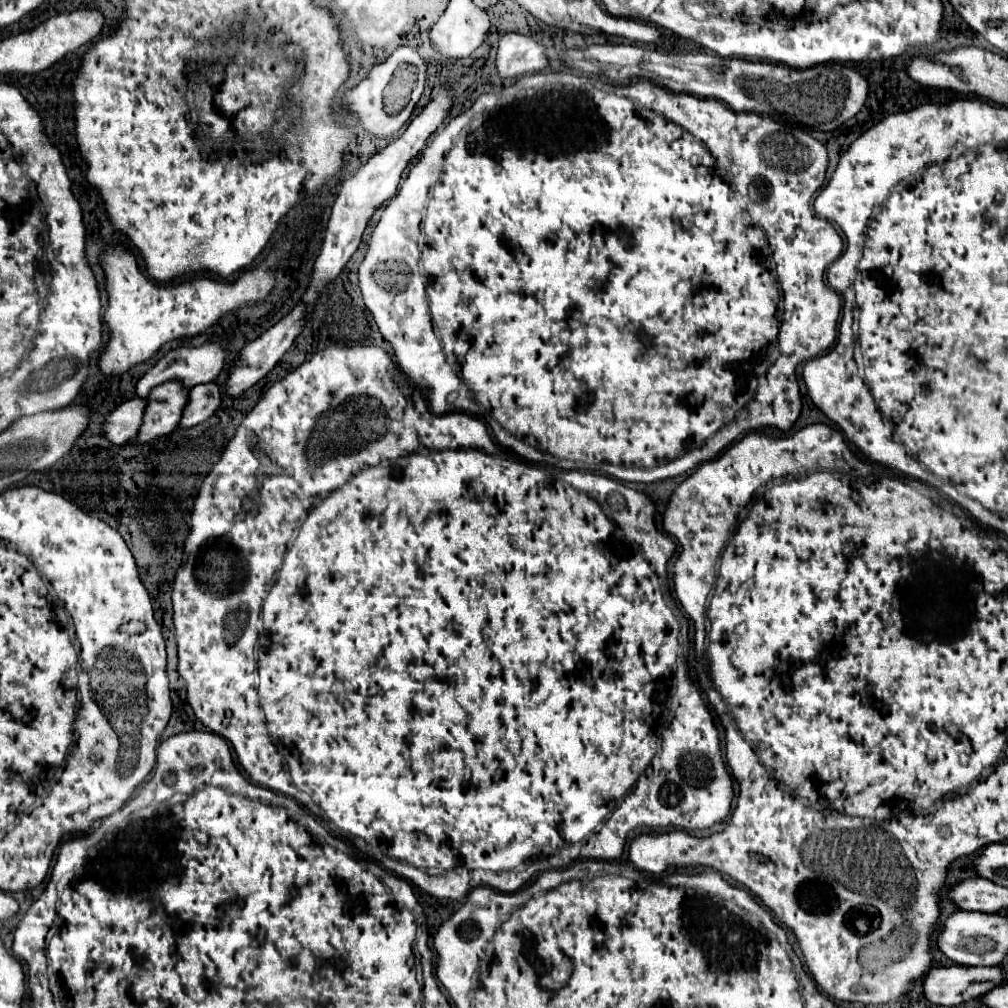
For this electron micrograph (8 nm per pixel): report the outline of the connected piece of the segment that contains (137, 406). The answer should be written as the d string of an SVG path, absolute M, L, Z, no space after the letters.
M130 399L114 407L114 411L104 417L102 437L114 445L124 445L130 437L138 433L144 407L146 399Z

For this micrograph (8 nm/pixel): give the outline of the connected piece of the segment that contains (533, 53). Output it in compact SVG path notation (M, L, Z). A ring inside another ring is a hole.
M506 33L496 53L496 69L504 79L538 73L548 67L544 47L530 35Z

